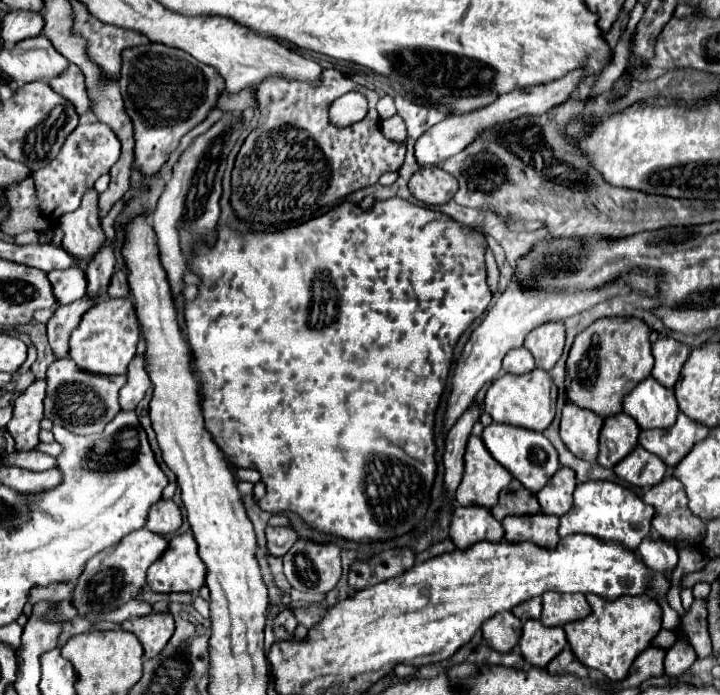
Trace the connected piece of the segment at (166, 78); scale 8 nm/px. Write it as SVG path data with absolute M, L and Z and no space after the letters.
M159 42L125 48L121 58L121 78L117 82L135 130L135 160L145 172L157 174L179 146L179 140L207 118L225 82L217 76L215 68L197 62L187 52Z

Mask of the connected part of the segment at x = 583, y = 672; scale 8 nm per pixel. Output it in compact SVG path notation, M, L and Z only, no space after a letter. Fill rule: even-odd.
M569 646L549 662L547 670L553 672L553 674L577 674L577 676L587 676L589 674L589 670L573 656Z

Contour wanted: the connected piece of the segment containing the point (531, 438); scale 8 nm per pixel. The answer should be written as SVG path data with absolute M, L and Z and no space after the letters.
M493 422L491 426L487 426L483 430L483 442L485 442L487 450L491 452L491 456L501 466L505 466L513 474L513 478L517 478L533 494L539 492L553 478L553 474L559 470L557 450L553 448L553 444L541 432L525 430L525 428L511 426L511 424Z

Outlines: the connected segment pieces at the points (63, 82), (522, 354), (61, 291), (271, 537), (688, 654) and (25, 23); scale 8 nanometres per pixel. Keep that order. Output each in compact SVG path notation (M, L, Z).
M71 64L67 68L65 74L53 78L51 82L51 88L61 94L63 98L67 98L79 116L83 116L85 112L89 112L89 98L87 98L87 88L85 88L85 78L83 78L83 72L79 66Z
M517 348L513 352L509 352L509 356L505 356L503 360L503 370L507 374L527 374L535 368L535 360L529 354L529 350L525 348Z
M65 268L65 270L53 270L47 274L51 288L53 288L53 296L57 300L57 306L65 306L71 304L79 298L85 296L85 288L87 288L87 280L81 268Z
M265 528L265 538L267 538L267 552L271 556L285 556L291 546L297 542L297 534L291 528Z
M677 640L665 654L665 674L671 678L679 678L683 672L687 672L693 662L697 660L695 650L689 642Z
M11 10L1 22L1 38L5 44L17 44L25 38L39 36L43 30L43 16L39 12Z

